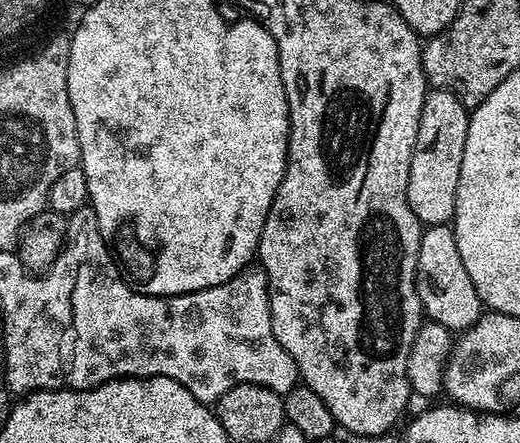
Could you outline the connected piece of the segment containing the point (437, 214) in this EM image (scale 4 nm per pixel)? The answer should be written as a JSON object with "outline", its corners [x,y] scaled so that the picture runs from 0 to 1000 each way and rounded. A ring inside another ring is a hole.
{"outline":[[[829,203],[808,255],[796,352],[785,400],[785,463],[819,512],[863,506],[877,472],[877,427],[885,418],[885,372],[892,363],[892,318],[900,318],[904,251],[869,210]]]}

